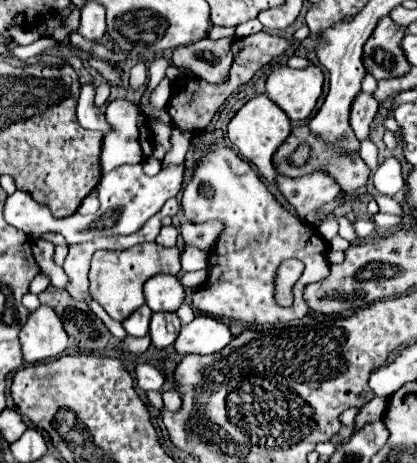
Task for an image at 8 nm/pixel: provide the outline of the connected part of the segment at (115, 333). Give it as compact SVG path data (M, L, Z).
M91 302L91 310L103 321L113 337L119 340L125 340L127 338L127 333L122 327L122 324L113 320L106 312L103 312L103 308L97 302Z

